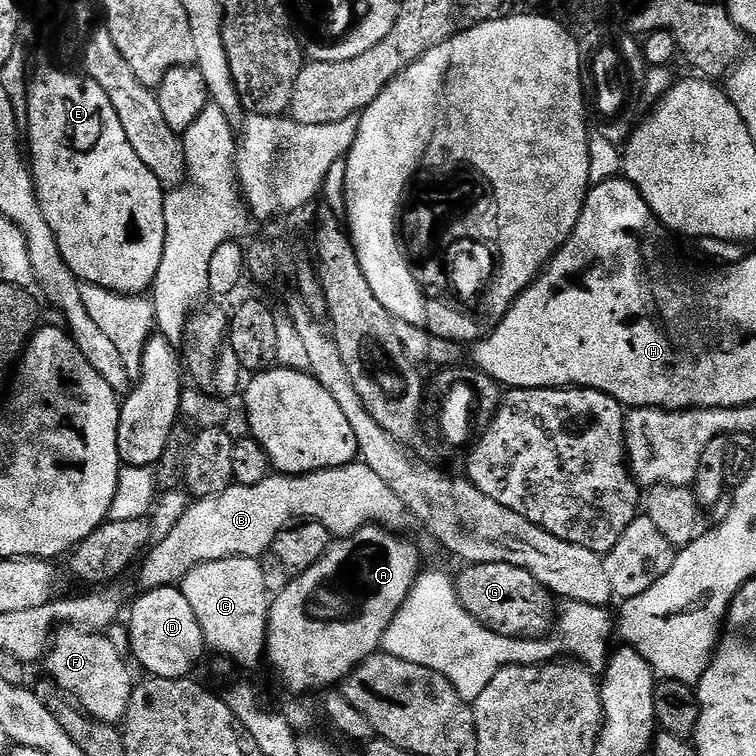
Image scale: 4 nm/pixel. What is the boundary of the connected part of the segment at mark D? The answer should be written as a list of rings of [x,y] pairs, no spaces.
[[[175,585],[147,589],[134,604],[130,614],[130,648],[133,656],[147,671],[159,680],[185,679],[206,652],[204,635],[190,602]]]

